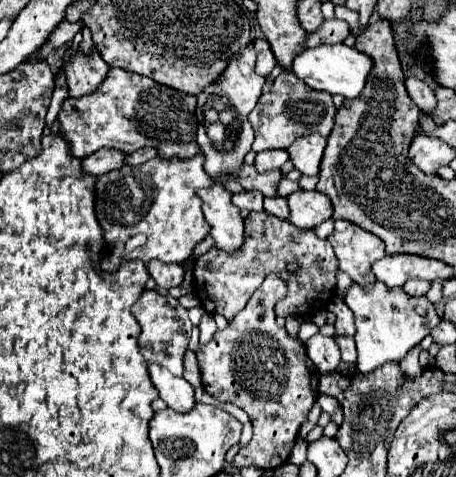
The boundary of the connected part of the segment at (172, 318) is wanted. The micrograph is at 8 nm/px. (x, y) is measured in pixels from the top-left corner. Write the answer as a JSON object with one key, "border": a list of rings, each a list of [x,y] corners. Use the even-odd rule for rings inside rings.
{"border":[[[145,290],[143,296],[133,304],[131,312],[141,324],[139,348],[145,360],[149,364],[155,362],[159,366],[165,366],[175,376],[183,376],[183,360],[191,340],[191,320],[187,316],[187,310],[179,304],[179,300],[169,294],[159,294],[157,290]]]}

